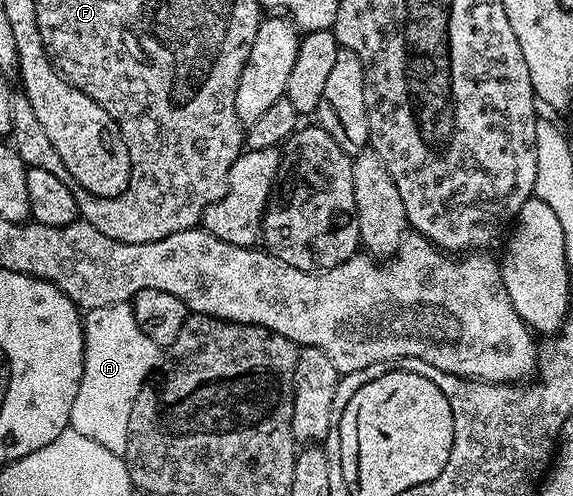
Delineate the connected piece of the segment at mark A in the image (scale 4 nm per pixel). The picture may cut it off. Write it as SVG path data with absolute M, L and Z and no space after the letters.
M130 303L90 309L83 322L83 373L77 398L73 398L70 428L93 438L105 450L123 456L129 442L129 414L151 371L161 364L161 349L137 326Z

